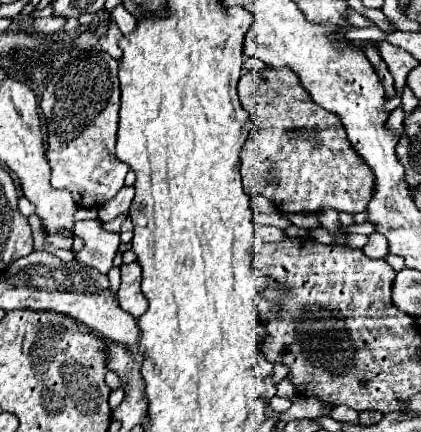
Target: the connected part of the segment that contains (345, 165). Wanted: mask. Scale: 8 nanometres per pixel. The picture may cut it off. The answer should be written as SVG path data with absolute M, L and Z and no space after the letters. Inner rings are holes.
M246 70L238 82L238 98L254 122L240 154L240 170L248 196L266 196L282 214L316 214L326 208L350 214L366 210L376 180L372 168L350 146L340 118L318 106L292 70Z

